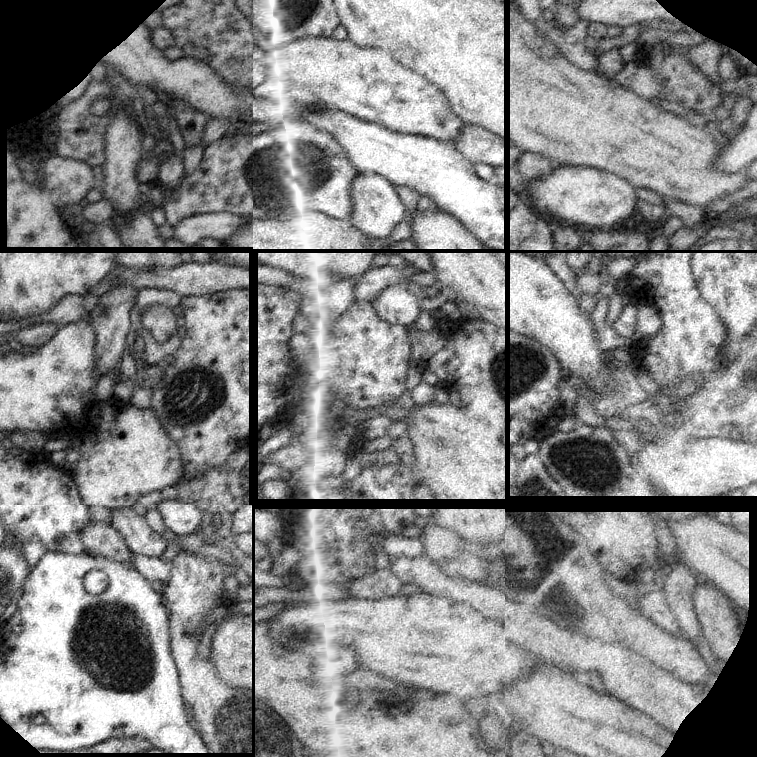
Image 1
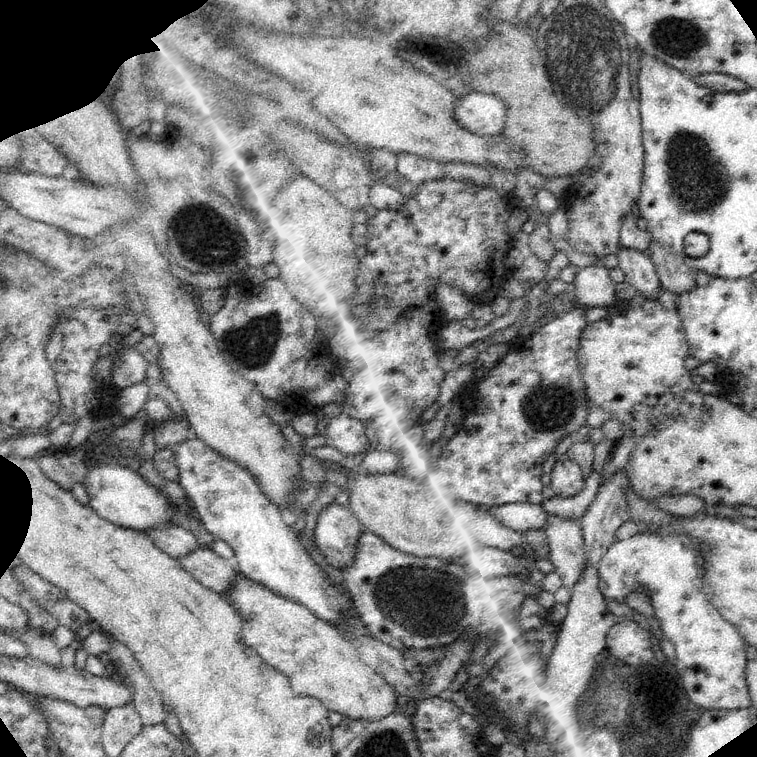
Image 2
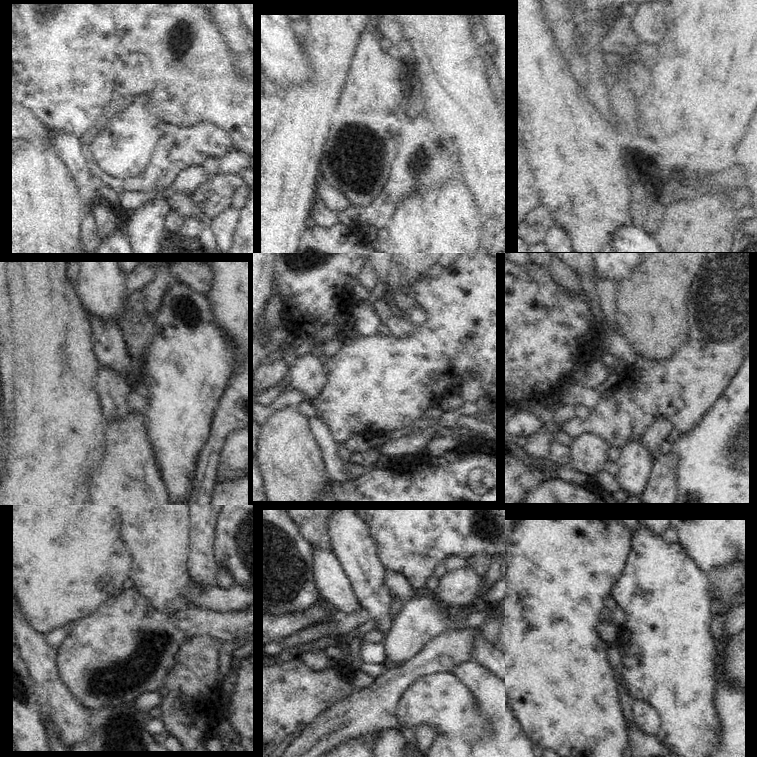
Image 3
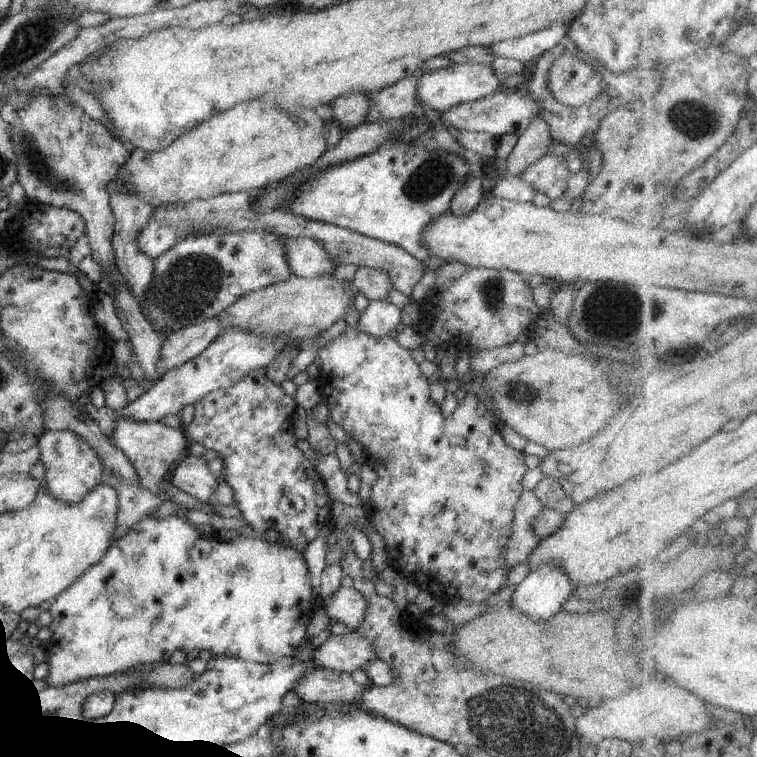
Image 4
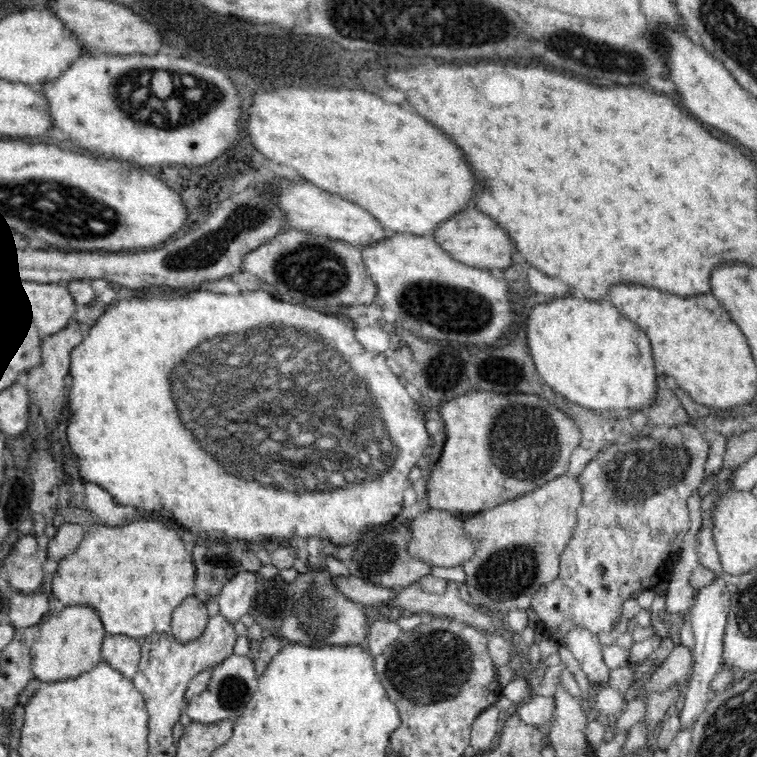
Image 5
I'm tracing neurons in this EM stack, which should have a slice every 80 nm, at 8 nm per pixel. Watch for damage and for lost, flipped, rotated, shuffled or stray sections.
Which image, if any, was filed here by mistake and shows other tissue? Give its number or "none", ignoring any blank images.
5

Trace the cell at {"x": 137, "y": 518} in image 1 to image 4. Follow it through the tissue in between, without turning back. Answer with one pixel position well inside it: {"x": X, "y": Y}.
{"x": 346, "y": 654}

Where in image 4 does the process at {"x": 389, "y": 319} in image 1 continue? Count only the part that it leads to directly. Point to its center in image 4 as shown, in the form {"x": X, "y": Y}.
{"x": 380, "y": 320}

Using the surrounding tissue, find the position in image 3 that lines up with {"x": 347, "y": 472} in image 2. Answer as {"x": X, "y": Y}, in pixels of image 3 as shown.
{"x": 284, "y": 414}

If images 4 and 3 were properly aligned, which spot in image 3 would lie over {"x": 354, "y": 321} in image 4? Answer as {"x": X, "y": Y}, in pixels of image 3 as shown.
{"x": 309, "y": 390}

